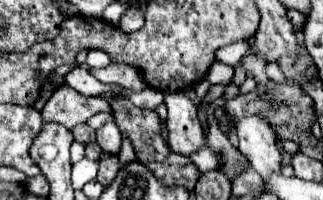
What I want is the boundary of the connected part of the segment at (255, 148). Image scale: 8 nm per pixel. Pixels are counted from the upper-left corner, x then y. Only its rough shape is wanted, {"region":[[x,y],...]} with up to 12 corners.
{"region":[[264,118],[236,122],[238,150],[262,178],[280,170],[274,130]]}

